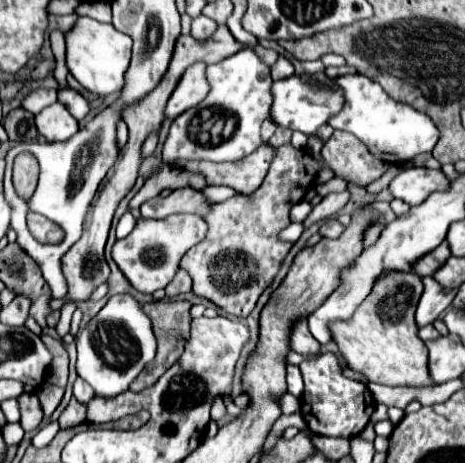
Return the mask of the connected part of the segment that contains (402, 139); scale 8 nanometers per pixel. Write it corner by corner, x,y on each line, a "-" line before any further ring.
361,73
337,77
333,79
333,83
339,89
343,89
345,97
341,111
329,119
329,125
333,129
355,135
359,141
367,145
367,149
373,155
377,155
385,163
407,163
419,153
433,151
439,139
439,131
427,115
413,111
413,107
405,103
389,99
389,95
385,95
385,91
375,81
367,79

